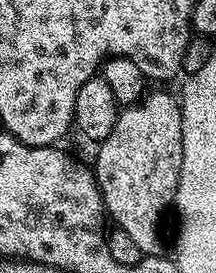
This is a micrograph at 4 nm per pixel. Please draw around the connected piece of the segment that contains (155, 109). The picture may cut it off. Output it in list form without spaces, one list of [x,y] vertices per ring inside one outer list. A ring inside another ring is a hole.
[[[145,92],[136,102],[121,108],[114,131],[99,142],[96,153],[96,185],[111,224],[126,231],[143,256],[159,257],[164,250],[164,216],[173,208],[182,171],[182,115],[180,102],[168,93]]]

